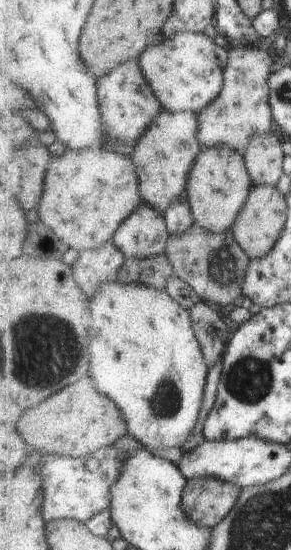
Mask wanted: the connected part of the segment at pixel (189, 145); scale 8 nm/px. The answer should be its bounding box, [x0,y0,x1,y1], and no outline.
[131,109,203,213]

